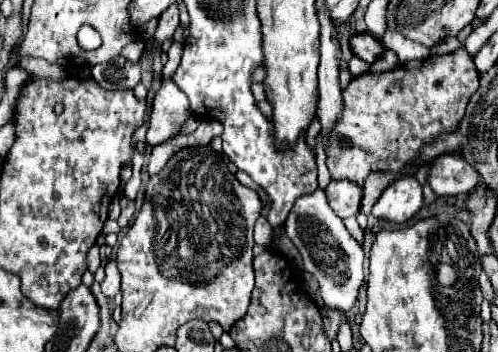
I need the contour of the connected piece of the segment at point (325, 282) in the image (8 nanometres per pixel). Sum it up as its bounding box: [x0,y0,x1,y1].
[284,188,364,312]

